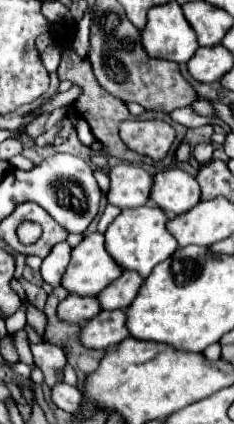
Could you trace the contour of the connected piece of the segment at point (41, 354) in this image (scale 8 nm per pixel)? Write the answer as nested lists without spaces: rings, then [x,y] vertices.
[[[38,342],[38,344],[30,344],[32,354],[34,354],[34,362],[40,366],[40,370],[44,372],[44,382],[48,386],[54,386],[54,382],[60,382],[58,378],[58,370],[66,364],[64,352],[58,350],[56,346],[50,346],[48,342]]]

